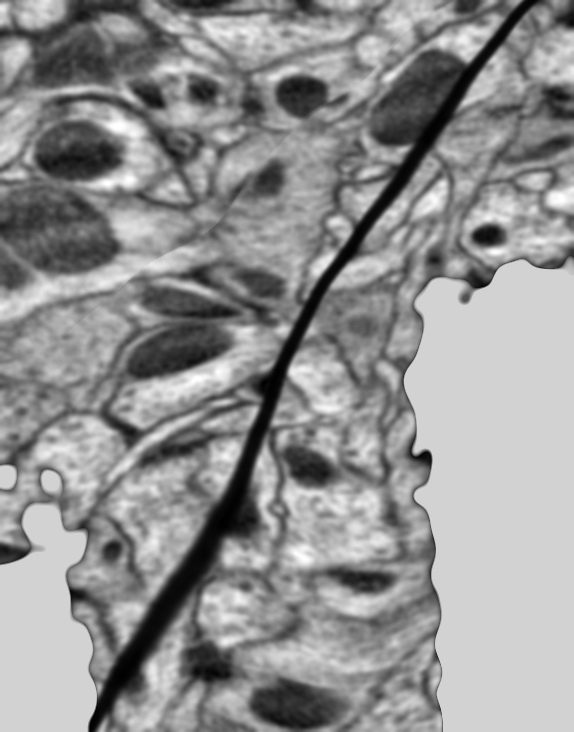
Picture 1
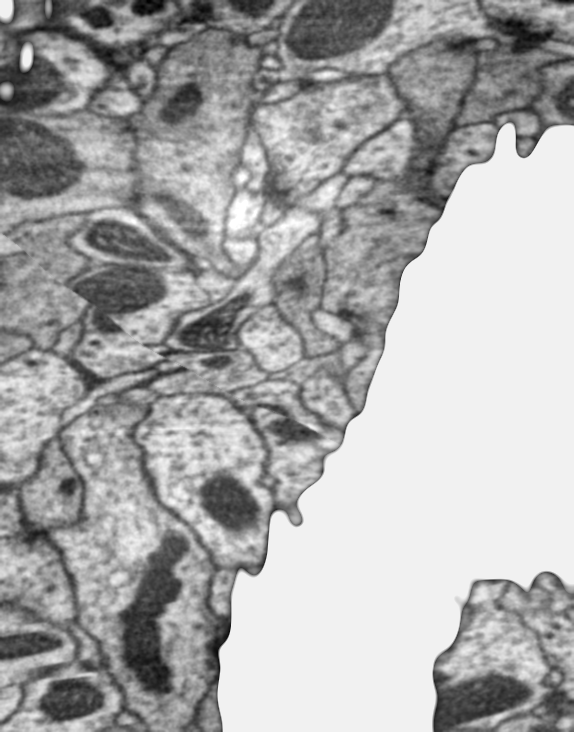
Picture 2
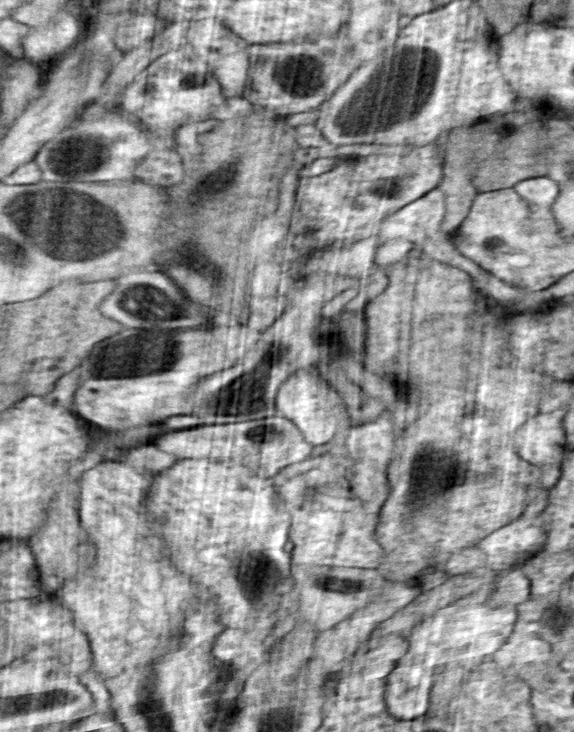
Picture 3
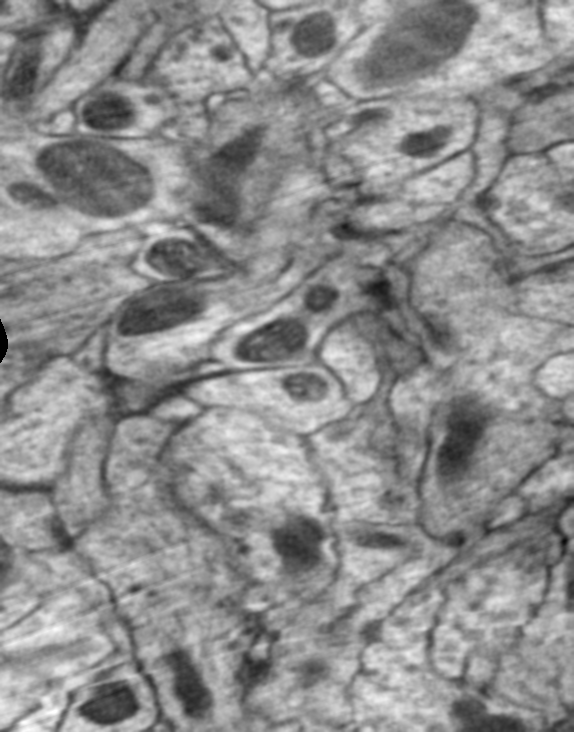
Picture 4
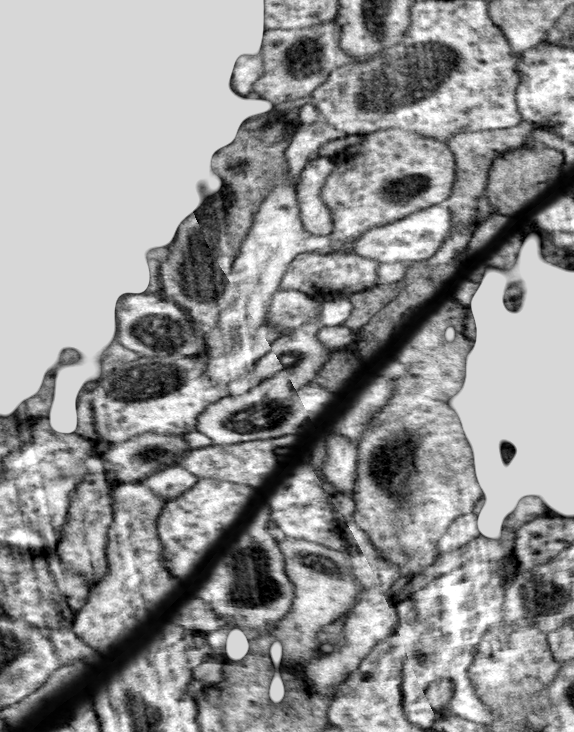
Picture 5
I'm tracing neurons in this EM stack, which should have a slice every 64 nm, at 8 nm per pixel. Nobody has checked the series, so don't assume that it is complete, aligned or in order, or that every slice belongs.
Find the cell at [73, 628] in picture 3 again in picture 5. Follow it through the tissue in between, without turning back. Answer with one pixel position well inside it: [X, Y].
[71, 647]

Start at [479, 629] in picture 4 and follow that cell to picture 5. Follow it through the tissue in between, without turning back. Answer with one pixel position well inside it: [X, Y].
[438, 631]

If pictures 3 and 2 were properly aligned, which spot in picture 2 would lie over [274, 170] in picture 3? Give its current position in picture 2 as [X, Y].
[235, 98]

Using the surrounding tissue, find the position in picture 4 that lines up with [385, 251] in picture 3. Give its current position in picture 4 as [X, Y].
[424, 209]

